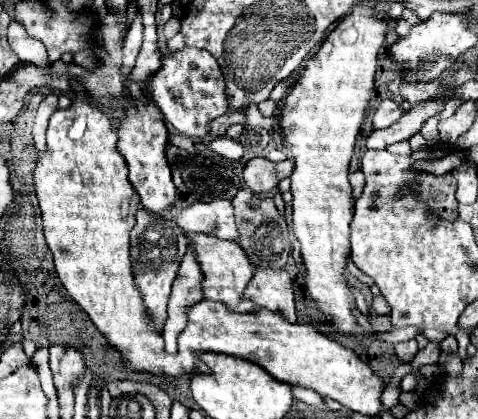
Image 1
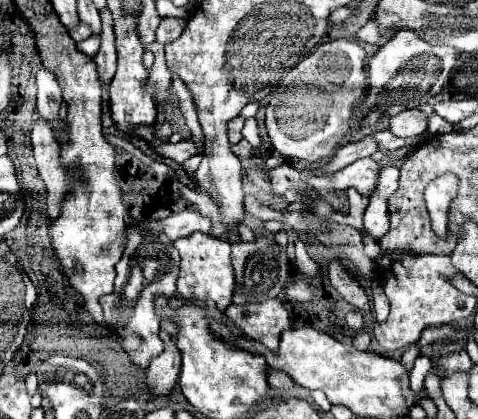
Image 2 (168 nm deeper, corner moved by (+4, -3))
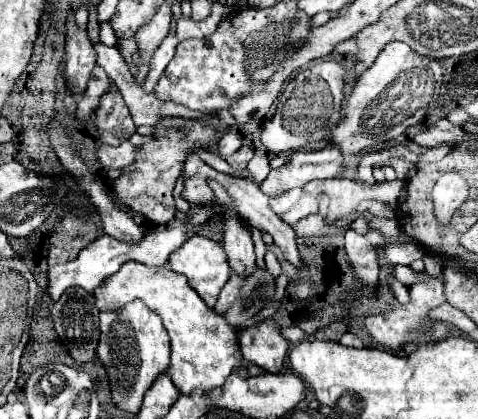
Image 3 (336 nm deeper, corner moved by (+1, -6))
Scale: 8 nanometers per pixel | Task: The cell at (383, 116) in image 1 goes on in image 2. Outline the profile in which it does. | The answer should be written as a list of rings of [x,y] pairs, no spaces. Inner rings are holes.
[[[404,110],[390,118],[388,130],[400,138],[414,138],[428,132],[428,114],[422,110]]]

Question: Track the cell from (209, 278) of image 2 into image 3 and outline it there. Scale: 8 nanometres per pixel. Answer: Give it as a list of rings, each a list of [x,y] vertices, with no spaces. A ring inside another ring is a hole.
[[[193,235],[191,239],[187,239],[187,243],[183,243],[183,247],[179,247],[179,251],[173,251],[169,255],[169,267],[175,273],[181,273],[187,277],[189,285],[197,291],[197,295],[205,301],[207,307],[215,305],[223,285],[227,283],[227,279],[231,275],[231,267],[227,263],[227,255],[225,255],[223,247],[217,241],[211,241],[201,235]]]

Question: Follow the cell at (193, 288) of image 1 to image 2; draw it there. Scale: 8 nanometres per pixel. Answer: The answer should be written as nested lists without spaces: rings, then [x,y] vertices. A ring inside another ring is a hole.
[[[164,324],[160,328],[160,336],[164,340],[164,352],[156,356],[146,370],[148,392],[158,398],[164,398],[174,390],[180,374],[180,352],[168,332],[174,332],[174,326]]]

